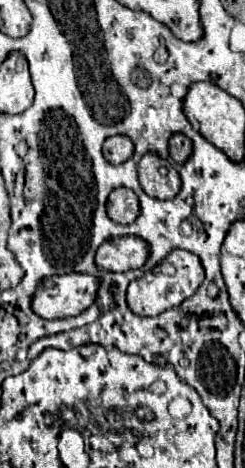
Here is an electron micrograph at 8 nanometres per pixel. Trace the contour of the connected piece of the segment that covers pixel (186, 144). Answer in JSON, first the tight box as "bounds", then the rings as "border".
{"bounds":[168,134,192,164],"border":[[[174,134],[168,142],[168,150],[170,150],[170,158],[176,164],[184,164],[188,160],[188,156],[192,154],[192,140],[186,138],[184,134]]]}

